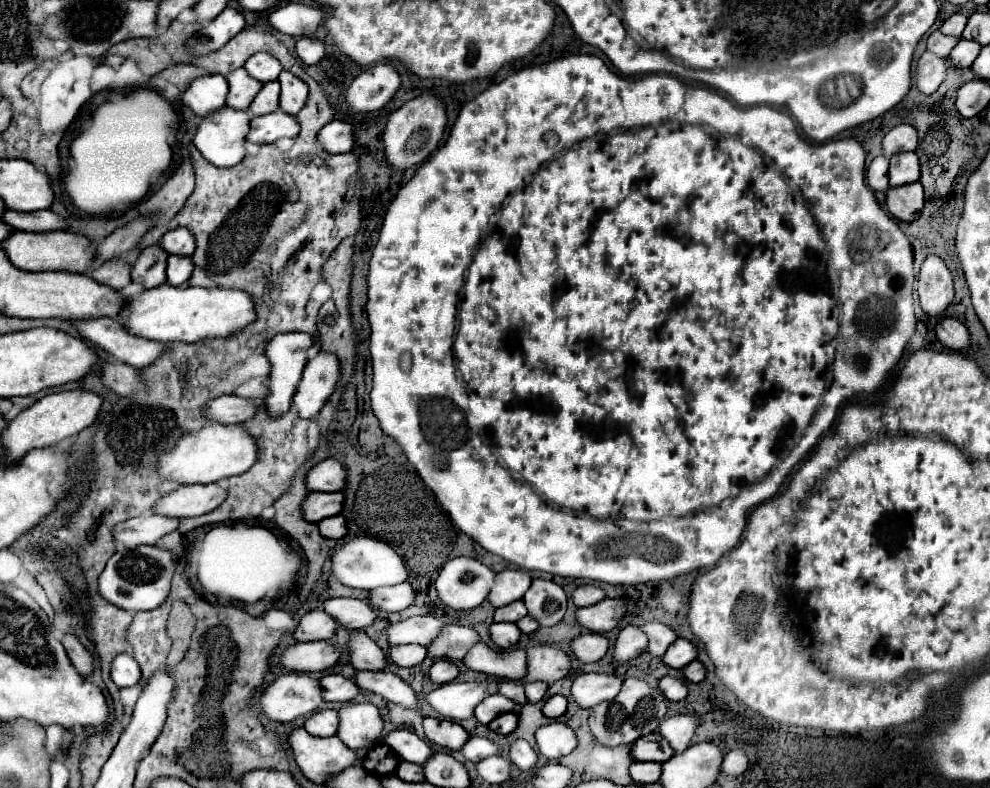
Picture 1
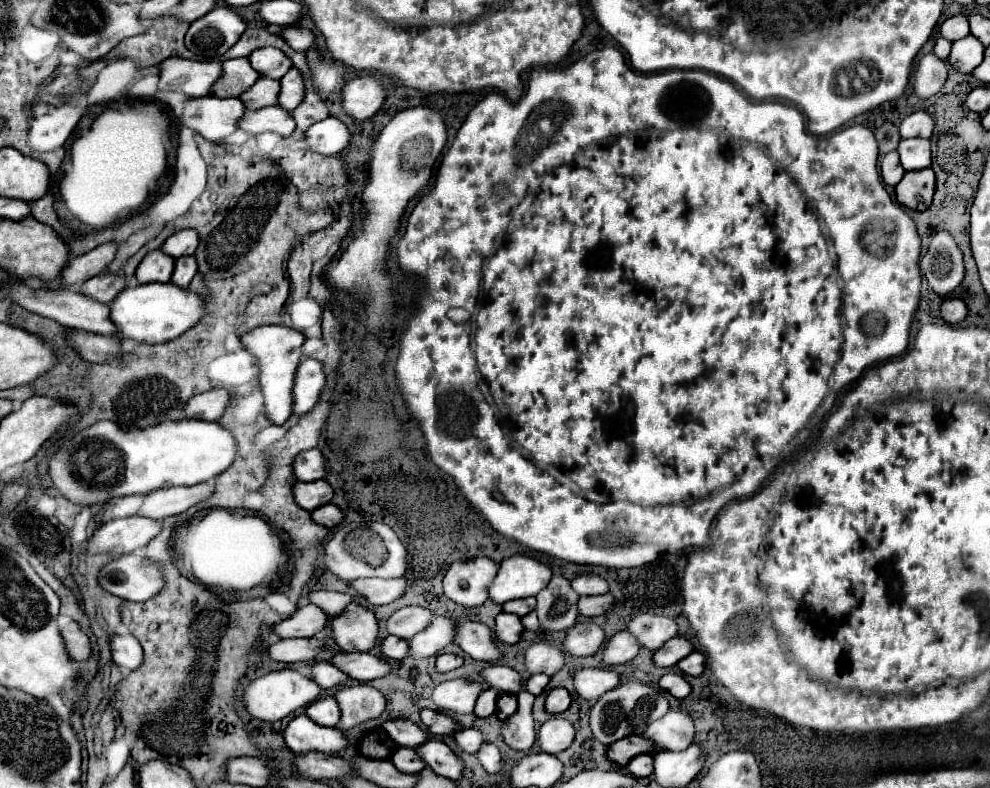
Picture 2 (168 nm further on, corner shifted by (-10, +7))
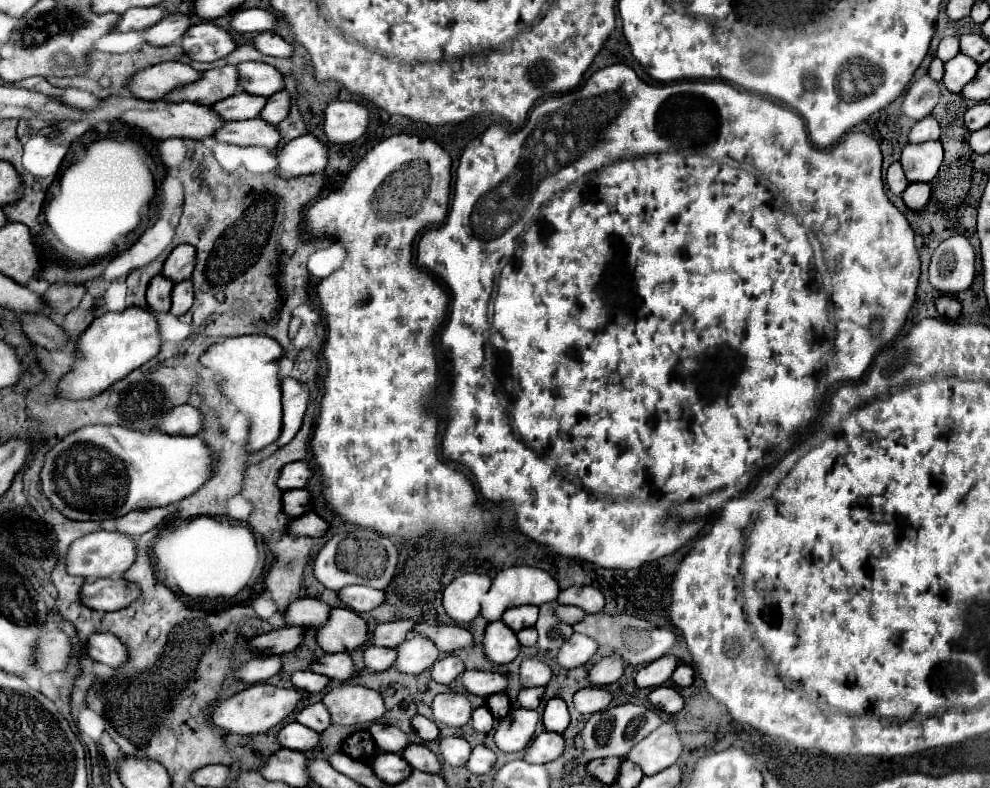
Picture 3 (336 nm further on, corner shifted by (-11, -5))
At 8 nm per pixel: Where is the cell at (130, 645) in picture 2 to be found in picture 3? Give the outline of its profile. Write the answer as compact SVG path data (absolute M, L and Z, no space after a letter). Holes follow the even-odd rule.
M92 634L88 640L88 654L96 662L108 664L112 668L120 668L124 662L128 662L128 646L114 634Z

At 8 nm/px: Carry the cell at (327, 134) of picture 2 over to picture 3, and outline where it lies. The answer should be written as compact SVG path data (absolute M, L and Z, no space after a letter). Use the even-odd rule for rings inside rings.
M314 134L294 138L278 152L278 174L282 178L294 178L304 174L322 172L328 164L328 146Z

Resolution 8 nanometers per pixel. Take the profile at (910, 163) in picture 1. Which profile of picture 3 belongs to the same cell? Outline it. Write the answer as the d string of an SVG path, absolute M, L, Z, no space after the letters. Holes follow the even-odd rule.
M908 144L902 150L900 164L904 168L908 182L930 182L942 164L942 144Z

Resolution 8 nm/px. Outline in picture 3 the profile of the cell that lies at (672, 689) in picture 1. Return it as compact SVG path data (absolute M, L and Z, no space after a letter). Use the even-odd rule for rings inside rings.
M660 686L660 688L654 688L648 696L650 704L658 710L664 710L668 714L676 714L684 708L684 698L680 696L680 692L676 688L670 688L670 686Z

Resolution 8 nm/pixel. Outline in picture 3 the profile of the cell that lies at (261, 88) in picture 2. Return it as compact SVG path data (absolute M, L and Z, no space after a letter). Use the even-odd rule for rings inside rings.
M240 92L234 94L232 98L226 98L224 102L216 102L214 110L226 120L252 120L252 118L260 118L266 100L268 98L264 96L252 96L248 92Z

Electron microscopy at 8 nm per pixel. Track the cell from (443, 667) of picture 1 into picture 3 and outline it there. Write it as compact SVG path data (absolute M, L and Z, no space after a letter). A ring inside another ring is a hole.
M446 656L442 660L436 660L432 666L432 678L440 684L450 684L464 672L464 664L456 656Z

